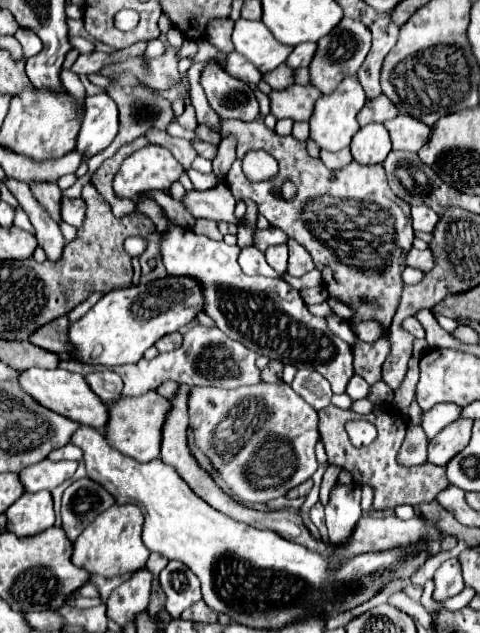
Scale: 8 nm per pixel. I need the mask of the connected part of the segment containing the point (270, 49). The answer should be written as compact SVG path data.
M240 18L234 24L232 42L234 42L234 50L246 56L250 62L254 62L256 68L262 70L264 74L284 64L290 52L294 50L292 46L278 42L272 36L272 32L264 26L264 22L250 22L244 18Z

